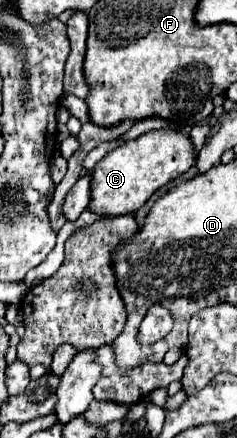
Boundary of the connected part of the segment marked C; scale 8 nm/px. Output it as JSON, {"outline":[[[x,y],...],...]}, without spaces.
{"outline":[[[174,129],[148,131],[126,145],[110,151],[92,169],[92,201],[90,209],[100,215],[126,215],[136,213],[154,191],[166,183],[182,177],[196,161],[196,149],[192,139]]]}

